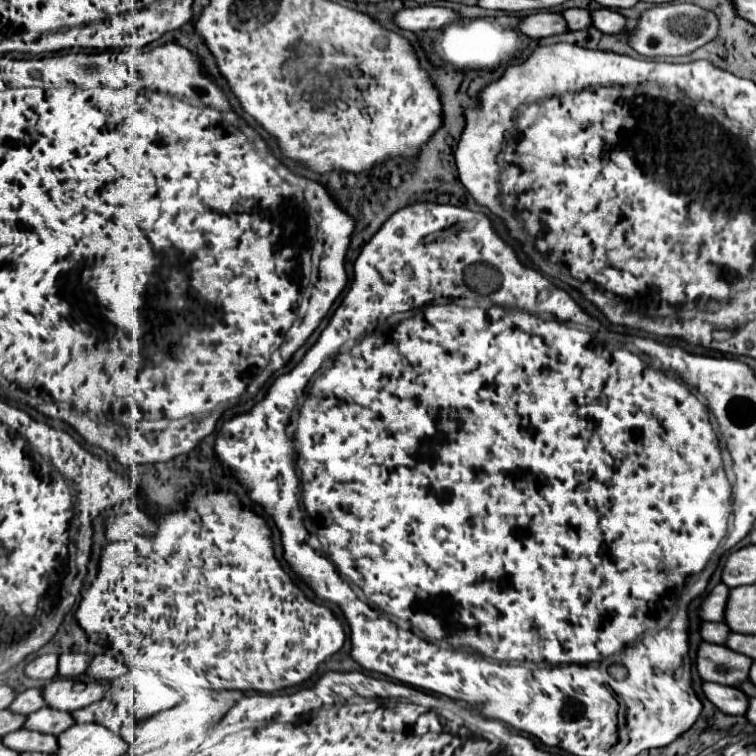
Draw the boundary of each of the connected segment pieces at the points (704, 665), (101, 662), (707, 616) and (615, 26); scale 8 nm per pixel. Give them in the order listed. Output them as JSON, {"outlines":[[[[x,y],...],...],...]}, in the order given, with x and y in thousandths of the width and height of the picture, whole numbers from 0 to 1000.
{"outlines":[[[[926,849],[921,862],[921,886],[929,902],[976,907],[989,897],[995,870],[968,862],[955,852]]],[[[143,865],[122,868],[114,892],[124,899],[151,899],[159,892],[164,892],[164,878],[159,878],[153,870],[148,870]]],[[[947,772],[944,780],[929,794],[929,799],[923,804],[923,817],[937,820],[937,823],[955,823],[960,791],[963,791],[963,775]]],[[[804,11],[783,13],[783,34],[799,45],[823,45],[828,37],[828,24]]]]}

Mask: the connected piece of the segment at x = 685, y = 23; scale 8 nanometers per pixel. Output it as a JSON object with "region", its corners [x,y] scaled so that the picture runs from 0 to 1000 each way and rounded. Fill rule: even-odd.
{"region":[[[870,5],[852,13],[839,37],[831,37],[831,58],[849,74],[905,74],[939,56],[950,42],[947,21],[918,5]]]}

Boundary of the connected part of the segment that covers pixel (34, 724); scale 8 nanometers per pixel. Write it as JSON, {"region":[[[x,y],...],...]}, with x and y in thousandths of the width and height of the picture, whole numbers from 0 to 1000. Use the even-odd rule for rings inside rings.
{"region":[[[58,934],[58,937],[53,937],[53,939],[34,947],[32,963],[45,966],[45,968],[56,968],[56,971],[77,974],[87,963],[93,963],[95,958],[98,958],[98,952],[95,952],[95,947],[90,942],[79,942],[79,939]]]}

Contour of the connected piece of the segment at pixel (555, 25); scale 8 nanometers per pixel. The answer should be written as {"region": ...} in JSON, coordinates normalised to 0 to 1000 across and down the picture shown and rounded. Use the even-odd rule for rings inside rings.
{"region":[[[709,16],[693,21],[683,34],[683,40],[704,53],[714,53],[733,45],[743,45],[751,40],[751,34],[746,32],[746,24],[738,16]]]}

